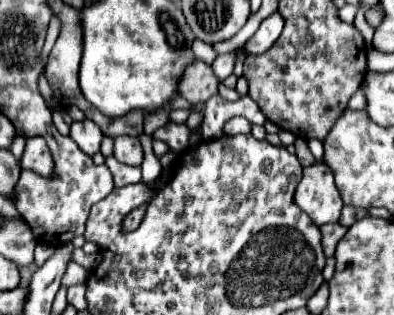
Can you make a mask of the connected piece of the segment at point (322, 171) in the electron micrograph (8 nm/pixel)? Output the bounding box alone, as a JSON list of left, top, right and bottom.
[295,162,343,226]

